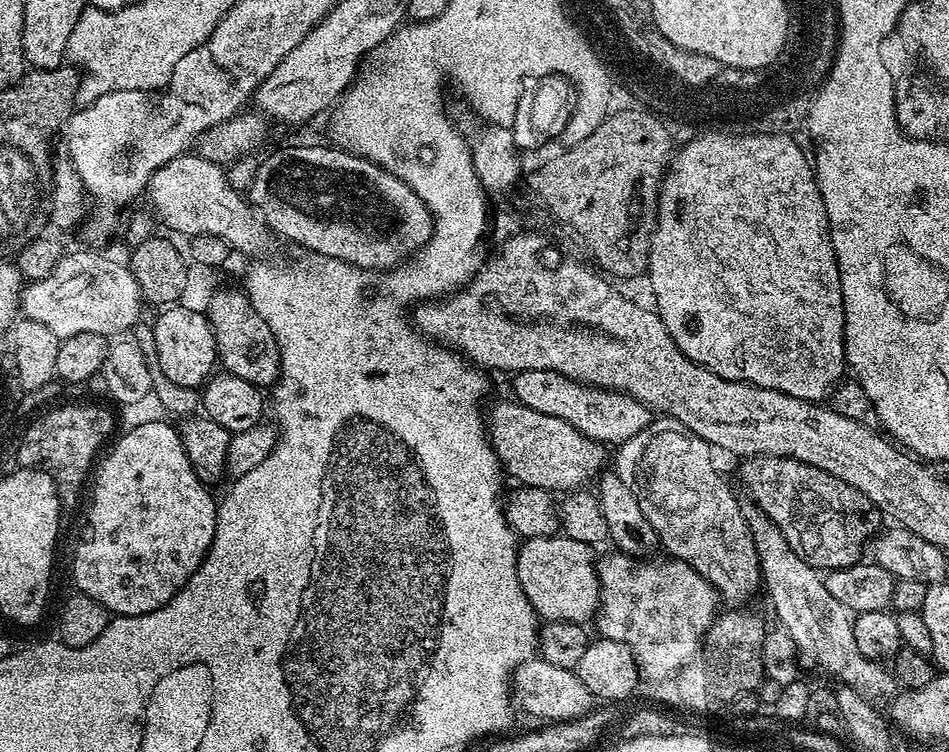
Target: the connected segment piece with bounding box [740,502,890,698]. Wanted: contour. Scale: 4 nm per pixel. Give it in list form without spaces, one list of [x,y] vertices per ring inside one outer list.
[[[741,503],[740,510],[758,550],[763,591],[772,595],[772,608],[780,619],[779,627],[794,638],[801,661],[808,663],[809,660],[814,667],[832,676],[841,676],[845,685],[859,688],[869,698],[886,691],[888,680],[890,684],[889,673],[885,669],[884,673],[879,663],[864,660],[862,654],[858,654],[858,646],[854,646],[854,613],[831,596],[824,585],[824,576],[817,569],[802,562],[802,558],[790,550],[790,542],[786,542],[782,530],[764,516],[757,504]]]

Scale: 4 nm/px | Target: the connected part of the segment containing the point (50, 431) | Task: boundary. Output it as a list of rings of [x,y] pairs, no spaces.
[[[64,404],[61,408],[54,407],[49,407],[45,416],[38,417],[25,430],[24,437],[18,440],[14,460],[19,467],[36,468],[39,472],[45,472],[50,479],[59,480],[61,501],[68,502],[79,498],[84,479],[87,476],[89,479],[102,449],[109,443],[112,416],[96,404]]]

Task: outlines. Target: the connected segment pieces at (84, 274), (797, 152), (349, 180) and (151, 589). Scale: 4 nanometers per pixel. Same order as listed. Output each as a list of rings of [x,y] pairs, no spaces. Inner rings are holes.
[[[70,251],[67,254],[61,256],[60,259],[57,259],[54,272],[50,274],[48,278],[42,278],[41,280],[33,280],[23,289],[20,306],[23,312],[23,315],[27,319],[33,320],[34,322],[42,322],[42,326],[46,326],[49,330],[54,330],[54,334],[59,336],[61,340],[70,338],[74,334],[102,334],[103,336],[109,338],[119,337],[121,334],[127,333],[124,332],[129,328],[129,330],[135,329],[137,325],[141,323],[142,317],[140,317],[140,304],[142,305],[141,291],[139,288],[138,282],[135,281],[135,276],[131,272],[129,265],[122,262],[119,264],[116,260],[111,260],[108,256],[103,256],[100,252],[72,252]]]
[[[777,132],[772,136],[757,136],[755,139],[743,139],[726,133],[721,136],[712,134],[692,144],[680,160],[676,160],[676,168],[672,167],[672,176],[668,176],[668,184],[661,184],[656,197],[659,207],[660,232],[656,232],[656,250],[652,252],[652,265],[648,267],[646,281],[652,287],[652,296],[656,299],[655,311],[660,313],[662,322],[674,340],[678,350],[686,354],[694,362],[706,366],[714,374],[727,380],[746,382],[754,386],[762,386],[770,390],[778,390],[782,394],[790,394],[794,398],[802,398],[813,402],[825,399],[841,383],[843,372],[846,372],[844,359],[844,303],[840,297],[840,275],[836,265],[834,246],[828,233],[826,206],[822,202],[822,194],[816,185],[816,170],[813,161],[801,149],[801,145],[792,139],[786,156],[784,152],[776,154],[776,146],[782,142],[777,139]]]
[[[335,146],[327,147],[280,148],[263,157],[246,195],[269,229],[301,244],[301,249],[338,258],[365,270],[394,268],[409,254],[421,251],[432,238],[432,214],[428,207],[404,182],[380,165]]]
[[[167,419],[164,420],[148,420],[145,424],[130,429],[116,445],[113,443],[107,449],[107,452],[109,451],[108,457],[106,457],[106,452],[103,459],[99,461],[94,472],[96,485],[92,488],[92,505],[88,508],[88,537],[77,546],[76,557],[72,560],[72,576],[76,579],[77,584],[75,587],[79,591],[85,592],[90,598],[97,600],[102,606],[106,606],[109,613],[118,616],[144,616],[148,612],[158,610],[166,602],[170,602],[170,598],[174,598],[174,594],[178,594],[178,590],[182,586],[186,586],[186,582],[194,574],[194,570],[198,570],[198,566],[204,561],[210,546],[214,542],[216,509],[218,507],[217,497],[212,497],[208,493],[209,485],[196,476],[190,458],[184,449],[179,431],[173,425],[171,428],[167,424],[167,422],[169,423]]]

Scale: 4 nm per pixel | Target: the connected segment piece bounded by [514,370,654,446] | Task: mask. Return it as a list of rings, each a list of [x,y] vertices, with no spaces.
[[[526,370],[515,373],[514,380],[514,396],[519,403],[525,404],[530,410],[538,410],[538,414],[562,418],[562,422],[570,422],[574,430],[586,434],[586,438],[605,446],[626,443],[634,438],[634,434],[638,434],[638,430],[646,430],[646,426],[654,419],[654,413],[647,404],[638,402],[625,392],[596,388],[593,384],[580,384],[554,370]]]

